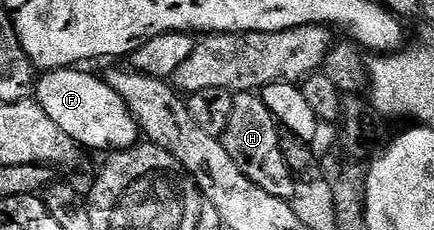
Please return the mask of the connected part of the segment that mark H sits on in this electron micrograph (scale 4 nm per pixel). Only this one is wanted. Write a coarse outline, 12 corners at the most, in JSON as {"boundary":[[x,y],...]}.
{"boundary":[[259,92],[234,93],[221,139],[245,178],[282,200],[295,179]]}

